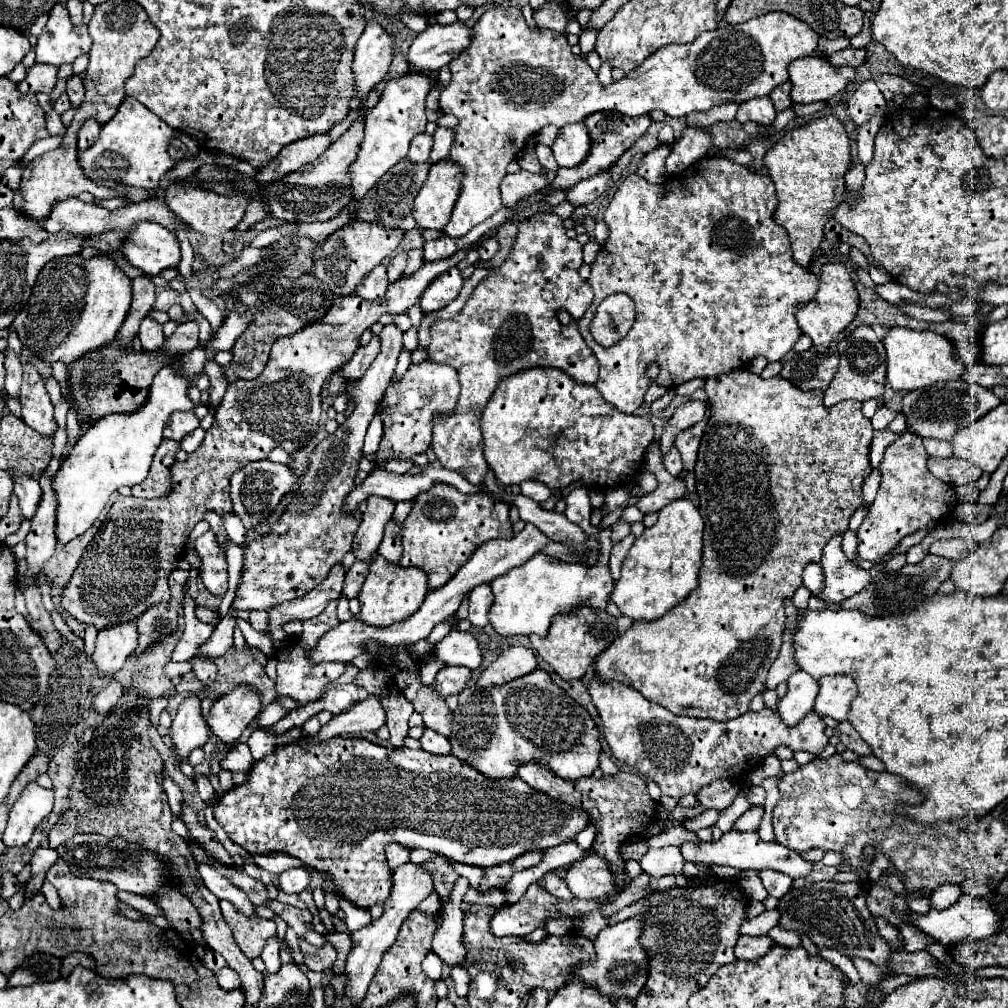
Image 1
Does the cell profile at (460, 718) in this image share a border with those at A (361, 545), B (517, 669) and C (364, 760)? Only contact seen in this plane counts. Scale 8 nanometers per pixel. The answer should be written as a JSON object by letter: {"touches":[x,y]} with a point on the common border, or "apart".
{"A":"apart","B":{"touches":[507,682]},"C":{"touches":[480,771]}}

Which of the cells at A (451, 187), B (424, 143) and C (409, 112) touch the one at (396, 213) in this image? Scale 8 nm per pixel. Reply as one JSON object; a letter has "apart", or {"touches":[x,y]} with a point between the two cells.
{"A":{"touches":[416,194]},"B":{"touches":[416,163]},"C":{"touches":[381,177]}}

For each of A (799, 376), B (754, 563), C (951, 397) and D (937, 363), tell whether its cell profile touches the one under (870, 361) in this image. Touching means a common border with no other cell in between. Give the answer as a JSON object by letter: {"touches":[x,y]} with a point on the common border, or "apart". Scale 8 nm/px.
{"A":{"touches":[835,372]},"B":{"touches":[837,402]},"C":"apart","D":{"touches":[886,364]}}

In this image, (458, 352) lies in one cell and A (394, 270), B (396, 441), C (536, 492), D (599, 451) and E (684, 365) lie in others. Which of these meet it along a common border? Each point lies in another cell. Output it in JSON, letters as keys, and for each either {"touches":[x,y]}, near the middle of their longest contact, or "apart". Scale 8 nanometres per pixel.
{"A":"apart","B":{"touches":[457,378]},"C":"apart","D":{"touches":[513,375]},"E":{"touches":[582,336]}}

